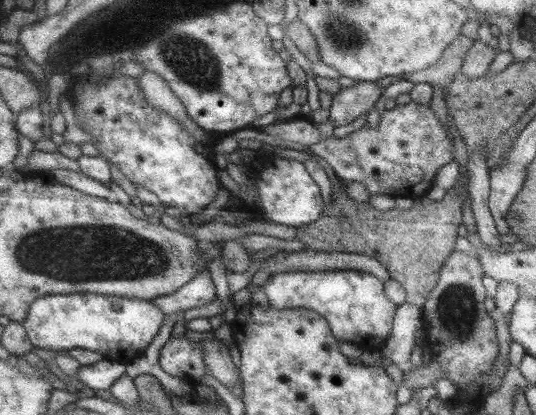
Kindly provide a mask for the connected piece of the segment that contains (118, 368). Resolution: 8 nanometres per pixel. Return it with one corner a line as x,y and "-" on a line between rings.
106,358
93,365
80,365
75,372
76,380
83,386
96,390
109,390
109,386
125,373
125,361
108,361

